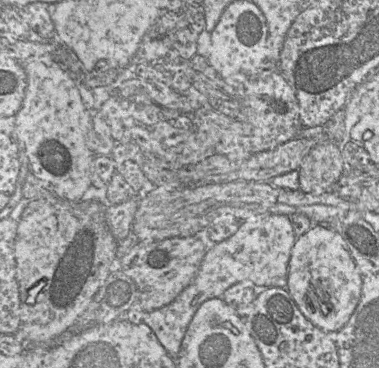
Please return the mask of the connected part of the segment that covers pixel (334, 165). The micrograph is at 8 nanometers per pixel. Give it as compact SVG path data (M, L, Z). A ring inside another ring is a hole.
M332 140L317 143L304 157L299 172L299 190L304 193L321 194L345 174L345 162L341 148Z

